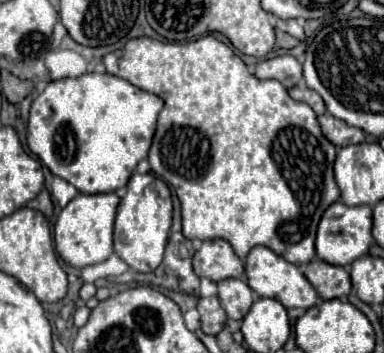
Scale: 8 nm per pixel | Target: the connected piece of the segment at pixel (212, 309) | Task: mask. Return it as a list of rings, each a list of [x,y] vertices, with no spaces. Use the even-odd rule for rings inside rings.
[[[202,297],[198,301],[198,311],[200,311],[200,321],[202,321],[202,331],[208,335],[218,335],[224,325],[226,325],[226,311],[218,297]]]

